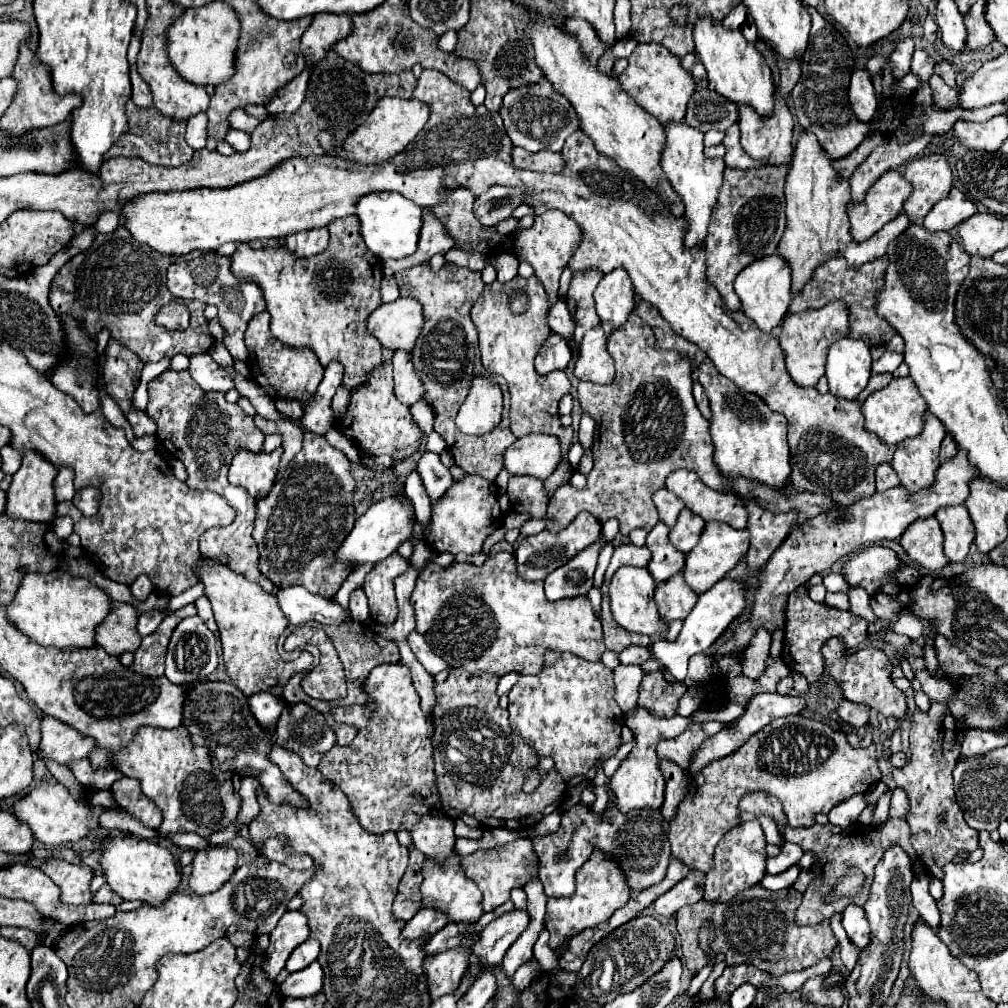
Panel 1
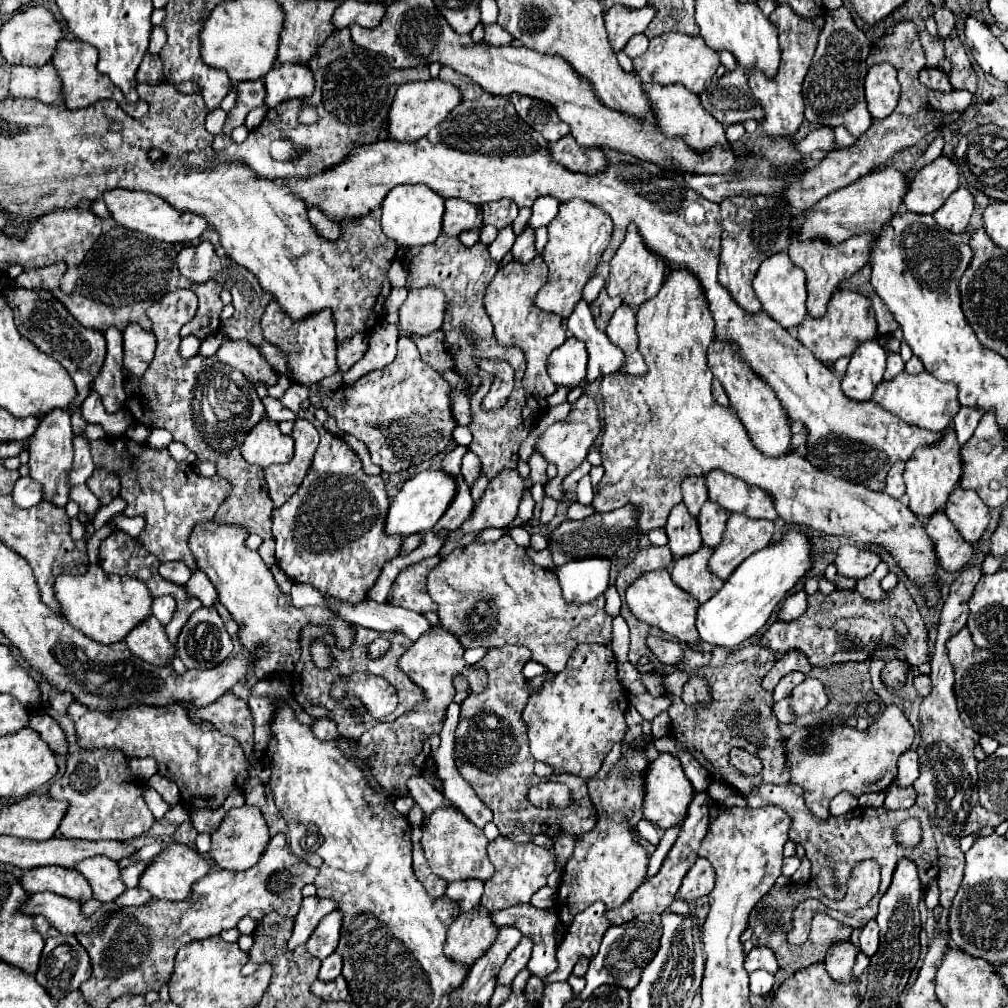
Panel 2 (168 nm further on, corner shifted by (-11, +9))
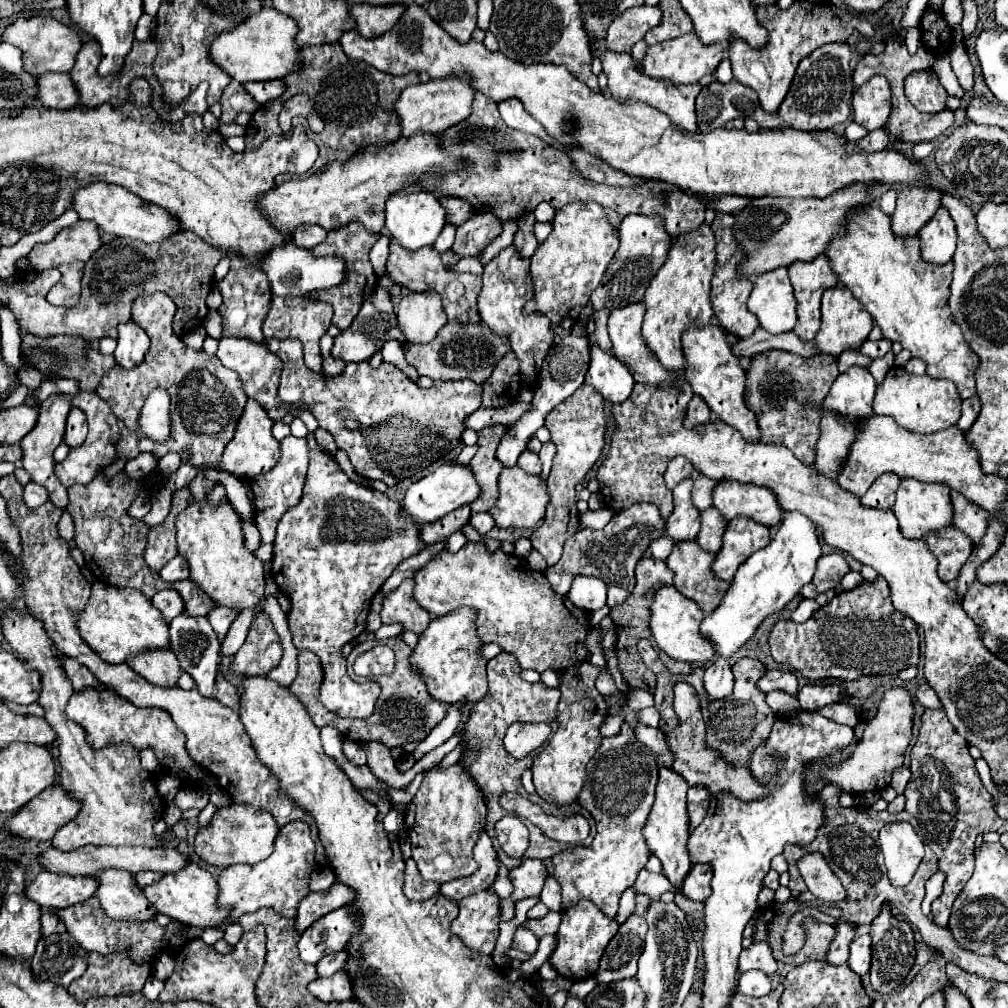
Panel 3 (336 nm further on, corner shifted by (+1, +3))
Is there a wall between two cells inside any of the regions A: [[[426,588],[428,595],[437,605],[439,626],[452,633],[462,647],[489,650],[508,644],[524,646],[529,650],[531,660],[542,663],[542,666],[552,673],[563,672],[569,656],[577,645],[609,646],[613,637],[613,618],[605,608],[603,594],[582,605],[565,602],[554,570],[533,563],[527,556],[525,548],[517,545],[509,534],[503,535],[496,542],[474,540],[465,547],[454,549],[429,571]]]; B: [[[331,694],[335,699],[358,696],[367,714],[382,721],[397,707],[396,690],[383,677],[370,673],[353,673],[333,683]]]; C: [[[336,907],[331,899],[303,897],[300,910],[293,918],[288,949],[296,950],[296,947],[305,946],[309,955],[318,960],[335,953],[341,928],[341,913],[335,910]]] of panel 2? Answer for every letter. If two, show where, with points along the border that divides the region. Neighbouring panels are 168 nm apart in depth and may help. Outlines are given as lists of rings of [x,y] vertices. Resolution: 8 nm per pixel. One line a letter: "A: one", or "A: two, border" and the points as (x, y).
A: one
B: one
C: two, border (334, 910), (329, 912), (317, 924), (305, 941), (305, 945)

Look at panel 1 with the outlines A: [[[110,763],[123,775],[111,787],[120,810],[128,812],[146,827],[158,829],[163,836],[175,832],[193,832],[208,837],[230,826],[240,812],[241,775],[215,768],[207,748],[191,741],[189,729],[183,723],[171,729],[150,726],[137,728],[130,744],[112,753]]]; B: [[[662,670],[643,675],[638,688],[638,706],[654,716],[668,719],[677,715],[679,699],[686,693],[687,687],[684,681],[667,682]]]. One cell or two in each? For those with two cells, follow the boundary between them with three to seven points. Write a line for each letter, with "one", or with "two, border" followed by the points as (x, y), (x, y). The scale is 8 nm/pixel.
A: two, border (123, 775), (134, 777), (140, 785), (140, 789), (161, 811), (162, 820), (158, 829)
B: one

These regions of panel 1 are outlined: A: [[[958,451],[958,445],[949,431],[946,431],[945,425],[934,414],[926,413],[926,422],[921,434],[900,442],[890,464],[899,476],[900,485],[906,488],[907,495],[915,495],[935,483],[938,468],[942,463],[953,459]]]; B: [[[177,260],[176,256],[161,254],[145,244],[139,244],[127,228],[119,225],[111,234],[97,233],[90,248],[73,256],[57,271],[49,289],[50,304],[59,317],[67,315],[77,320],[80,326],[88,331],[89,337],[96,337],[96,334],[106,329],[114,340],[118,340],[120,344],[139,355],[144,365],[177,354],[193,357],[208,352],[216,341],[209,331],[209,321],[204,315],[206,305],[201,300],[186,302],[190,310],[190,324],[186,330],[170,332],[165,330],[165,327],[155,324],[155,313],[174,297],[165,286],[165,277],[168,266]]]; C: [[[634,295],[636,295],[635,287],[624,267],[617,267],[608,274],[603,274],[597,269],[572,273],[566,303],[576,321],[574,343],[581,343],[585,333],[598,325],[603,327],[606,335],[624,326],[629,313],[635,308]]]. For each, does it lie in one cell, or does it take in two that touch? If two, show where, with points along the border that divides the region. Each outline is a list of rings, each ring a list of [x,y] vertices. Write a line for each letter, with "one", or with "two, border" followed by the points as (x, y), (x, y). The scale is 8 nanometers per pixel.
A: two, border (946, 431), (940, 442), (938, 453), (938, 458), (942, 462)
B: one
C: two, border (604, 274), (593, 290), (595, 310), (600, 324)

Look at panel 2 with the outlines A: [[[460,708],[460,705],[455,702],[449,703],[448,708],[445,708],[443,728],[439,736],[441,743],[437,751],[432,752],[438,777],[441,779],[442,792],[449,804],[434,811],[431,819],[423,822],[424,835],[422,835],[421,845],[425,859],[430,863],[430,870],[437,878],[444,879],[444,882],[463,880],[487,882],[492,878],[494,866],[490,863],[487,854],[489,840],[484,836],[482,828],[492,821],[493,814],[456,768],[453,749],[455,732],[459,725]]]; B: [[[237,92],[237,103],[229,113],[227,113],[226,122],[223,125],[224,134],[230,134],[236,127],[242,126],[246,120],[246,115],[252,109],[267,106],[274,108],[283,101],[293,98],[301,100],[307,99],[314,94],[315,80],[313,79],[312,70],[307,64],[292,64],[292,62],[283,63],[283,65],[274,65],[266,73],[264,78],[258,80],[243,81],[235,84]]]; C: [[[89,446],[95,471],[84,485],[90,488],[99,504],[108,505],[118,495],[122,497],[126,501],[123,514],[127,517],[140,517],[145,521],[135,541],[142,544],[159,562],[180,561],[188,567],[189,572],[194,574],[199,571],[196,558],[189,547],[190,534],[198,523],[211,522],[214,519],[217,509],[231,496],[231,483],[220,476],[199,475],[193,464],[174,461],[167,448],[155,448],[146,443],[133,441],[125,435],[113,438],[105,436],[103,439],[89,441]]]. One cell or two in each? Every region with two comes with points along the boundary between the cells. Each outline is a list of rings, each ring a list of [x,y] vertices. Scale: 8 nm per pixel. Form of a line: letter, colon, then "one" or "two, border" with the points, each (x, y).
A: two, border (449, 803), (452, 803), (469, 820), (481, 828)
B: two, border (263, 78), (262, 82), (266, 93), (265, 105)
C: two, border (95, 468), (110, 471), (118, 479), (119, 494)

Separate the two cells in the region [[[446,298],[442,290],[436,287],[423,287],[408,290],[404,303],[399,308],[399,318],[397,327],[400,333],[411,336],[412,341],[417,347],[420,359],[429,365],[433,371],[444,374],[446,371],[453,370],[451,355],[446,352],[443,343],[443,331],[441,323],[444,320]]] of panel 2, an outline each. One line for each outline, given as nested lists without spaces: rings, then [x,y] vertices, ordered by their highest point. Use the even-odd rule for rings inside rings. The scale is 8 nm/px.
[[[436,287],[408,290],[406,299],[399,308],[397,327],[406,336],[430,335],[441,330],[445,307],[445,295]]]
[[[438,330],[430,335],[412,335],[411,339],[417,347],[420,359],[429,365],[433,371],[444,374],[446,371],[453,370],[451,355],[446,352],[443,343],[443,331]]]

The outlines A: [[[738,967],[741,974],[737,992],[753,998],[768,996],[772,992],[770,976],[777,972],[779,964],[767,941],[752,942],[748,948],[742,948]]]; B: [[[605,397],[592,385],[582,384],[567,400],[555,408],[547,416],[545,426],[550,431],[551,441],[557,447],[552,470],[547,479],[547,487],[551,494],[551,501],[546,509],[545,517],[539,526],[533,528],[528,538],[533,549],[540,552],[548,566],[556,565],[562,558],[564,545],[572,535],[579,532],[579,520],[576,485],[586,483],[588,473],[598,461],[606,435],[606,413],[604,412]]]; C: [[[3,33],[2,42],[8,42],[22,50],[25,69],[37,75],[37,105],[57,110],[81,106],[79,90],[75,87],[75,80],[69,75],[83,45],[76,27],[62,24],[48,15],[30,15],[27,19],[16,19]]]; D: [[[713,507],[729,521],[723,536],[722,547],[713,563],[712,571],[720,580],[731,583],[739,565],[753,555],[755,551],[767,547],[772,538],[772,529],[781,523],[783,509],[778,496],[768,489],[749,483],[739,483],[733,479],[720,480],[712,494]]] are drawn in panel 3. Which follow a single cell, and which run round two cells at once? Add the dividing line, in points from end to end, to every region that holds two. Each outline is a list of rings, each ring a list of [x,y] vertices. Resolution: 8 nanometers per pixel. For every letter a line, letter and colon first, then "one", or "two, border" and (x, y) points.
A: two, border (741, 972), (758, 969), (769, 976)
B: one
C: two, border (68, 73), (49, 71), (37, 76)
D: two, border (729, 522), (735, 516), (747, 516), (770, 528)

